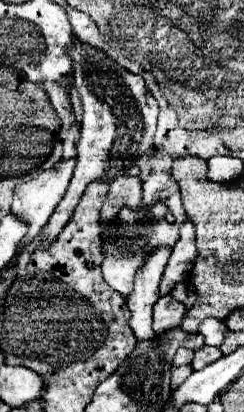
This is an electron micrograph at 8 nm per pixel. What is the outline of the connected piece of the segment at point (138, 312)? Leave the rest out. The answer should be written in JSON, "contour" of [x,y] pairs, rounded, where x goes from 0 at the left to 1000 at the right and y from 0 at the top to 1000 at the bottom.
{"contour":[[[635,607],[602,641],[586,641],[586,655],[553,670],[553,699],[520,718],[520,743],[537,752],[537,796],[553,806],[553,820],[570,830],[627,825],[635,806],[619,796],[619,748],[652,728],[652,684],[668,675],[684,631],[701,607]]]}

